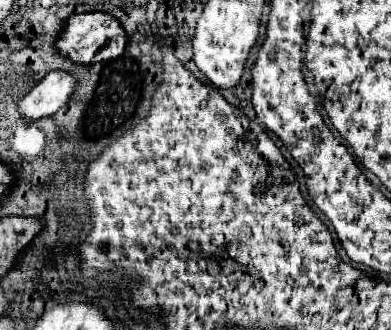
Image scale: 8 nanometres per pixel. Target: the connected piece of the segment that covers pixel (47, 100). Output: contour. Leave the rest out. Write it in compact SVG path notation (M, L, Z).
M66 70L48 72L44 80L24 96L24 100L18 104L18 110L28 122L52 116L62 106L66 106L66 102L70 102L76 88L78 80L74 78L74 74Z

